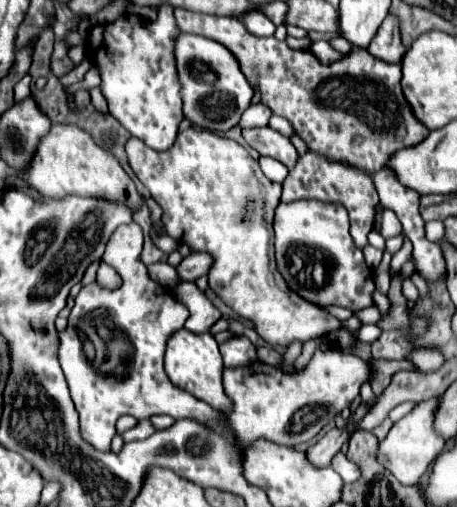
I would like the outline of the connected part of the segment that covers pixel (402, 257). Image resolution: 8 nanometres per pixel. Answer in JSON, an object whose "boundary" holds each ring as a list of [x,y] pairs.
{"boundary":[[[404,239],[404,245],[402,245],[402,249],[398,251],[398,253],[394,253],[392,255],[392,261],[390,261],[390,277],[394,277],[398,271],[400,271],[400,267],[410,259],[410,241],[408,239]]]}

